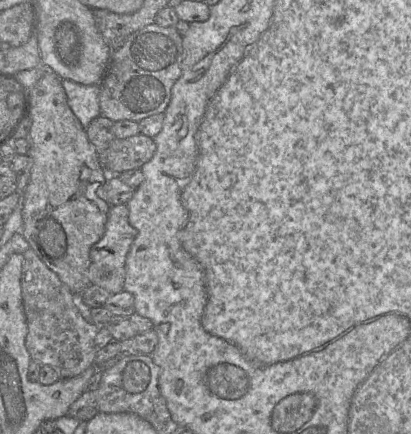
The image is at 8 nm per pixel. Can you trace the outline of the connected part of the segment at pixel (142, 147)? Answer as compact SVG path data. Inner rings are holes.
M138 134L125 139L114 139L104 151L99 151L99 160L109 175L140 169L156 152L153 138Z

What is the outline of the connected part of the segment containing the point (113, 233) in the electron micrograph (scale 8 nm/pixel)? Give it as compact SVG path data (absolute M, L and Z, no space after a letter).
M126 204L111 206L103 237L91 248L89 278L111 295L124 291L126 257L137 236L137 230L129 223L129 209Z

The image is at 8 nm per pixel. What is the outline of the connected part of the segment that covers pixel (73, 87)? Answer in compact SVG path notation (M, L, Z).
M62 79L62 86L71 111L86 129L95 118L100 116L99 85L82 85Z

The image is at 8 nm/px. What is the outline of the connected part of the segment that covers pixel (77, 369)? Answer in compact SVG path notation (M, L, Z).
M29 248L24 254L21 286L28 334L25 345L33 361L53 367L61 378L79 376L92 367L98 348L95 336L99 326L87 322L74 302L74 293Z

